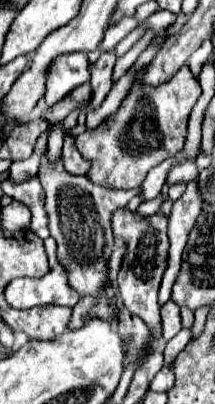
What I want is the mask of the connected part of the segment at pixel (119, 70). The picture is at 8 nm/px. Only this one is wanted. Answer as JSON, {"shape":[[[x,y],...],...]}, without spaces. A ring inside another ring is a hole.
{"shape":[[[146,31],[144,37],[142,37],[142,39],[140,39],[140,41],[138,41],[134,47],[117,59],[112,75],[113,82],[119,80],[127,72],[129,67],[133,65],[139,55],[150,44],[153,37],[154,33],[152,31]]]}

